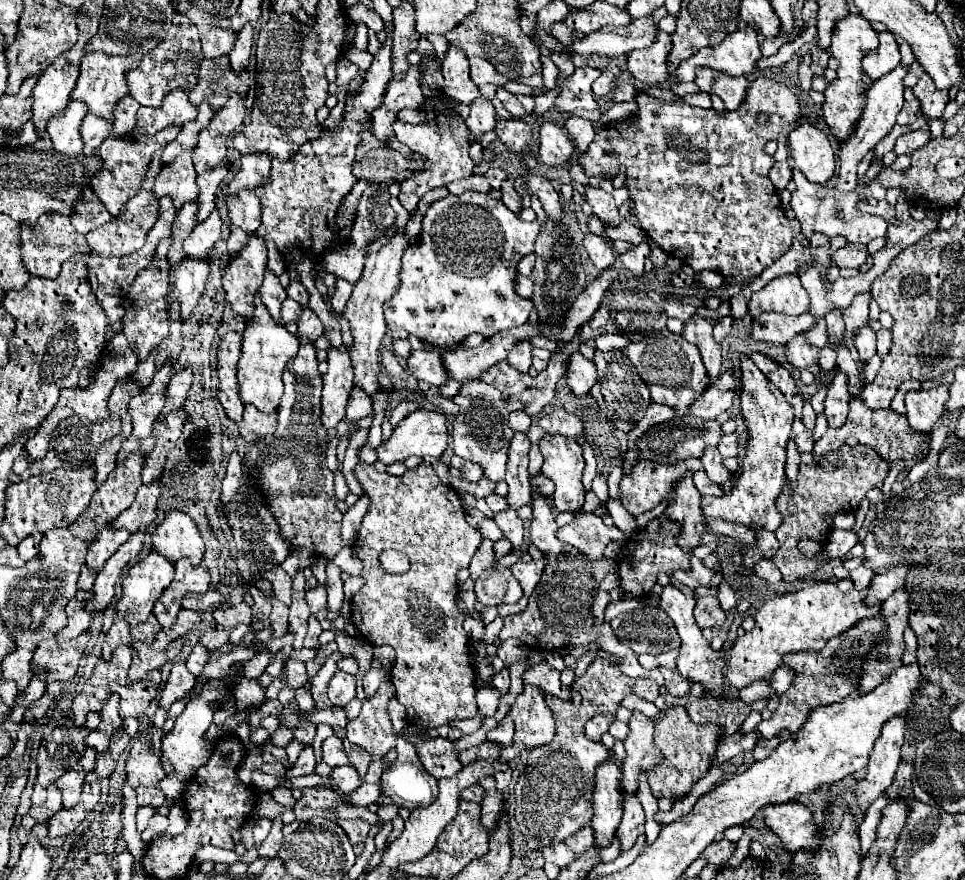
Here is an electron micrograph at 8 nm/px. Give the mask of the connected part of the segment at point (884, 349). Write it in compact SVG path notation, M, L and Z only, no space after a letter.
M881 329L877 333L877 353L885 357L889 353L889 347L891 347L891 333L887 329Z

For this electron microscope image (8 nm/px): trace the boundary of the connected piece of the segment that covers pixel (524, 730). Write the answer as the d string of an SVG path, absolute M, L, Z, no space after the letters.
M527 687L515 699L509 715L515 721L515 739L513 739L513 755L499 755L501 763L509 763L523 749L535 749L551 743L555 735L555 721L545 705L543 691L537 687Z

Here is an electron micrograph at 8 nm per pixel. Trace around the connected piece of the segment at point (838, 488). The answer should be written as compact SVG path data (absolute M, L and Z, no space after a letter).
M843 445L839 451L833 451L831 455L825 455L819 465L815 465L815 459L811 453L805 453L801 457L799 465L799 477L797 477L797 489L791 491L787 485L777 497L777 511L783 517L783 525L775 531L779 539L779 551L775 553L773 561L777 569L783 573L783 581L793 583L803 577L809 577L817 567L823 563L817 561L817 557L803 557L797 549L799 537L811 537L821 539L831 533L833 515L839 511L855 511L865 497L865 493L887 477L887 463L867 445L849 447Z

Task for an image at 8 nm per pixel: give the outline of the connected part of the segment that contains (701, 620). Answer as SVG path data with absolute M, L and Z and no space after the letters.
M699 597L697 605L695 605L695 619L699 623L699 627L723 627L725 623L725 613L719 607L719 599L717 597Z

